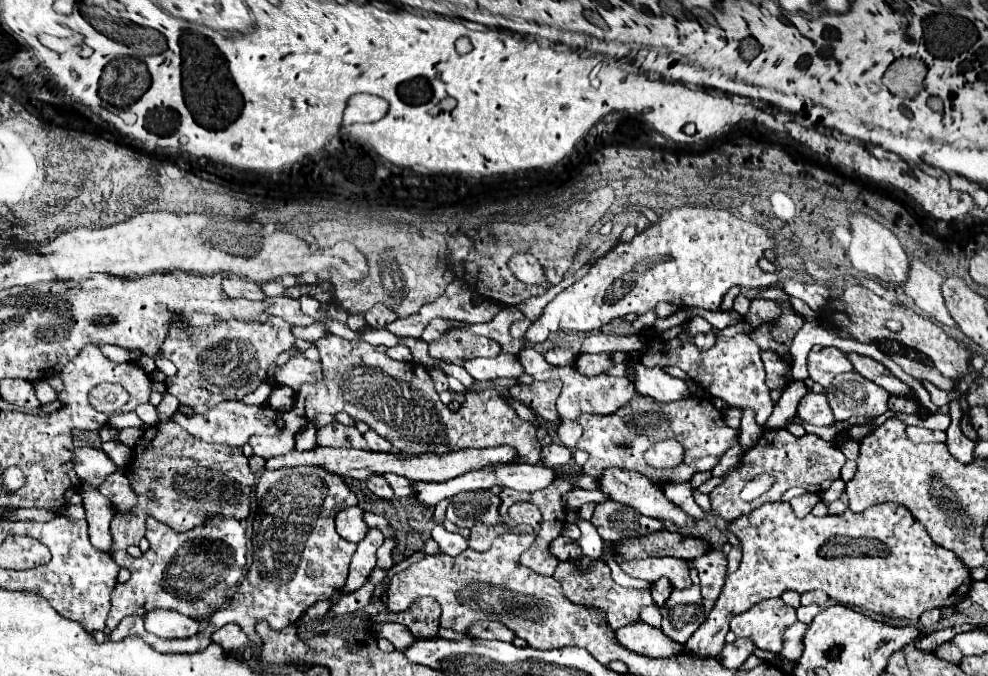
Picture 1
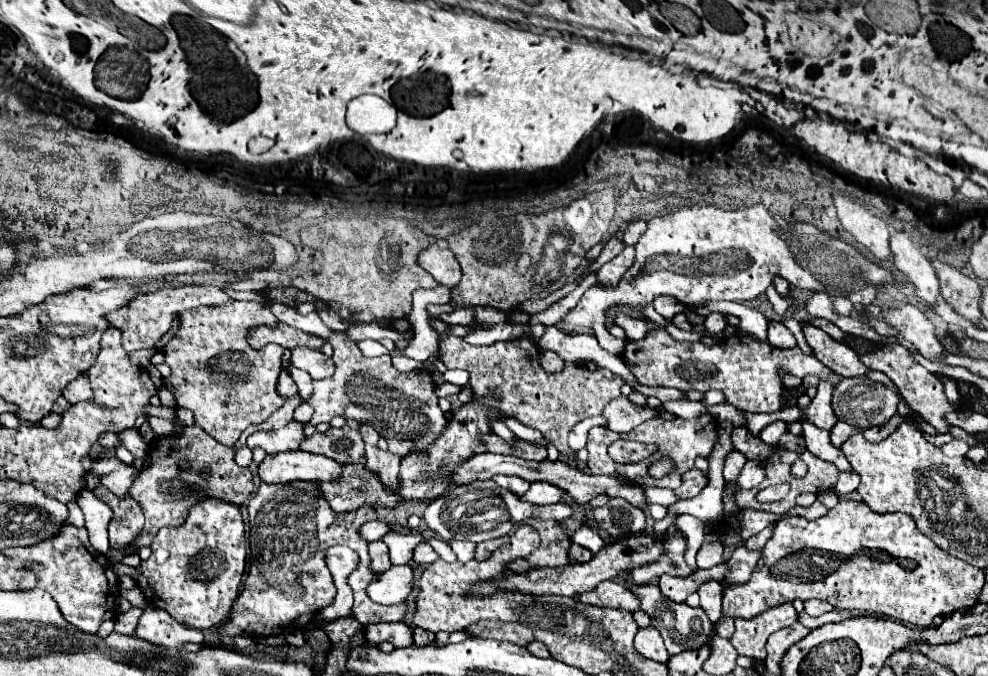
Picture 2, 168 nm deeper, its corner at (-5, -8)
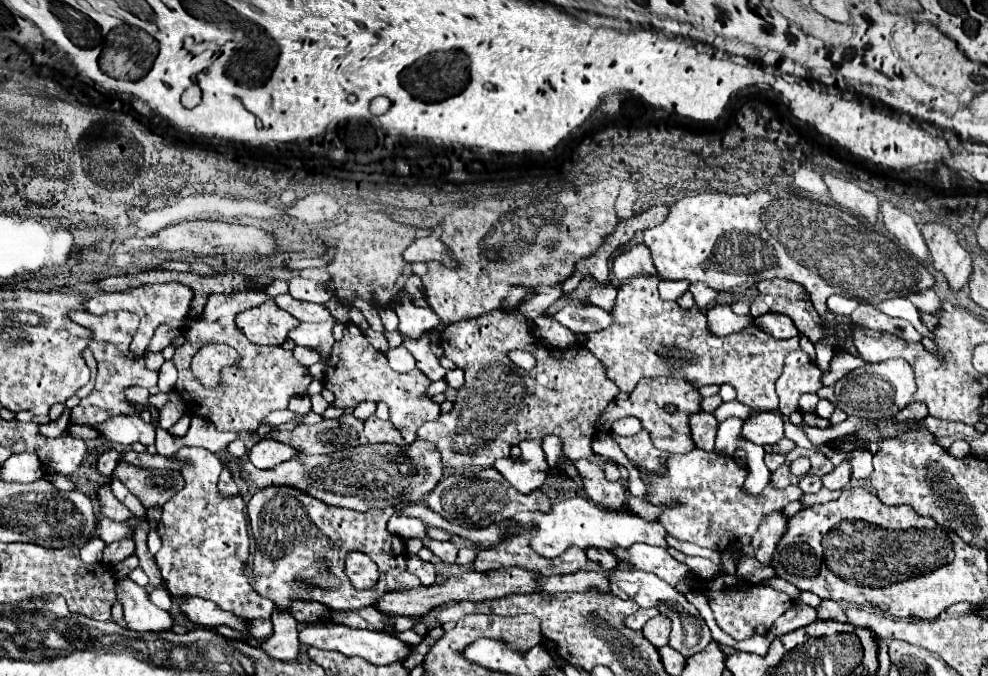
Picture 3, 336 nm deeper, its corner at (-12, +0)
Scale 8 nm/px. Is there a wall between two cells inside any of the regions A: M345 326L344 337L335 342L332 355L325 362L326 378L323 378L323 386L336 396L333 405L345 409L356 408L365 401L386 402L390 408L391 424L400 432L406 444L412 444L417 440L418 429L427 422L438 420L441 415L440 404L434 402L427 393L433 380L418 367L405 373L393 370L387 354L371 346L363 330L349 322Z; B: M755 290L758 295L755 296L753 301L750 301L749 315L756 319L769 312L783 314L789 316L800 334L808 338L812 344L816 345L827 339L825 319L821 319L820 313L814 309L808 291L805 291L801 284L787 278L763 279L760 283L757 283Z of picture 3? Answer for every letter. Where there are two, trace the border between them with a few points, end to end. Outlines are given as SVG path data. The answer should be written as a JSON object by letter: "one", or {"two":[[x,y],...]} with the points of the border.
{"A":"one","B":"one"}

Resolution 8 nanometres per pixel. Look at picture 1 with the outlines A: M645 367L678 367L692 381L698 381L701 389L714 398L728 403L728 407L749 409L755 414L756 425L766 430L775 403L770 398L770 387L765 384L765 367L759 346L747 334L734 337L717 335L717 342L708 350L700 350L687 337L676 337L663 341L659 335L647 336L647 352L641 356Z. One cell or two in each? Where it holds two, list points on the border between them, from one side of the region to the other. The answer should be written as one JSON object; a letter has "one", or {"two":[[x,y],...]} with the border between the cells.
{"A":"one"}

